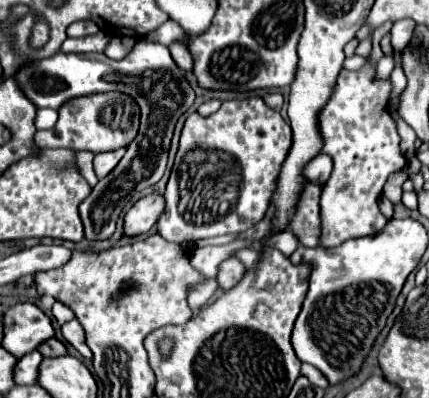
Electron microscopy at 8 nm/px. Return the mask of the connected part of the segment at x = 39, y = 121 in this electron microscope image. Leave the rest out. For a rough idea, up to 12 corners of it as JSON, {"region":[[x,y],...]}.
{"region":[[38,109],[36,127],[50,129],[58,121],[58,111]]}

